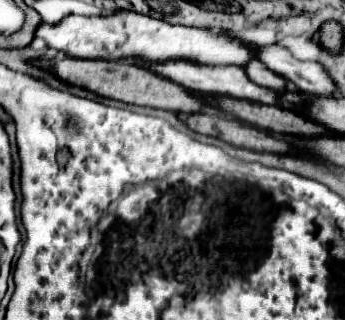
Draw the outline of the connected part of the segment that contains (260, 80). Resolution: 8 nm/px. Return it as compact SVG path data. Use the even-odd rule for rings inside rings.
M255 60L255 62L251 62L249 66L243 66L243 70L245 70L245 74L249 76L249 80L251 82L255 82L255 84L259 84L259 86L263 86L263 88L283 88L285 84L287 84L287 80L283 80L283 76L279 76L279 74L275 74L275 72L271 72L265 64L261 64L259 60Z

